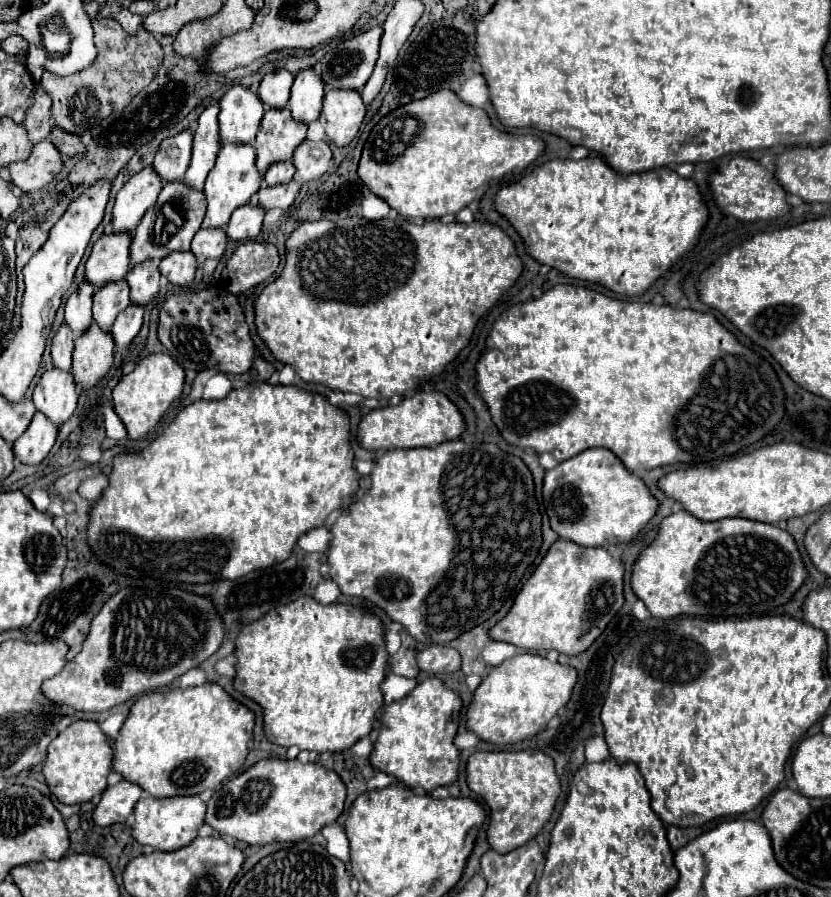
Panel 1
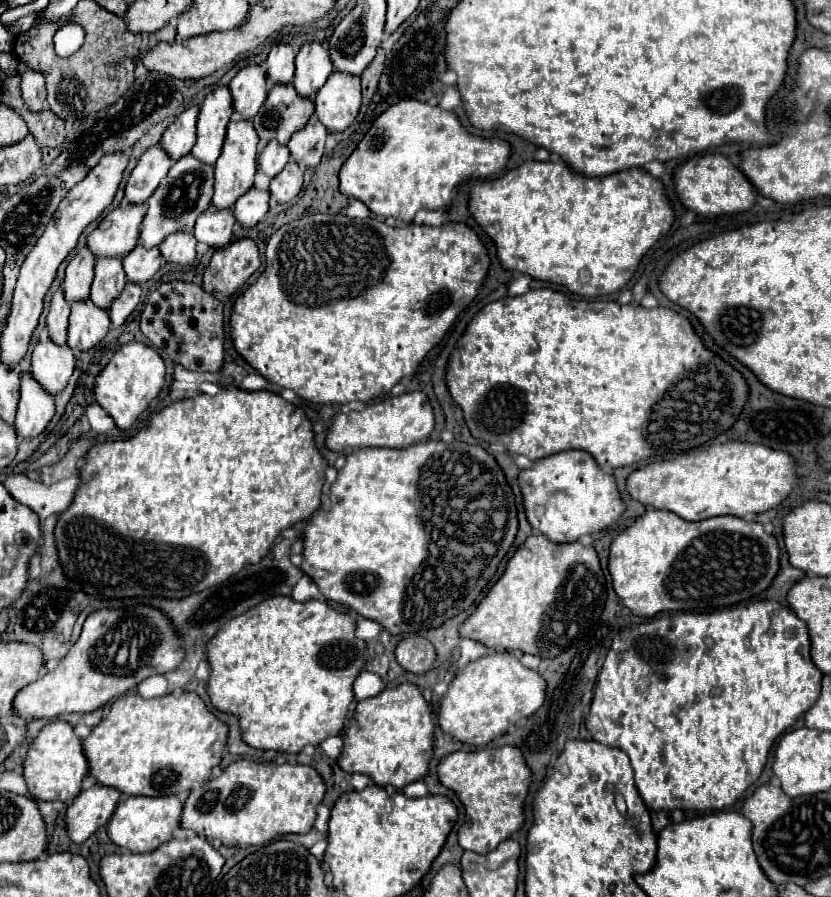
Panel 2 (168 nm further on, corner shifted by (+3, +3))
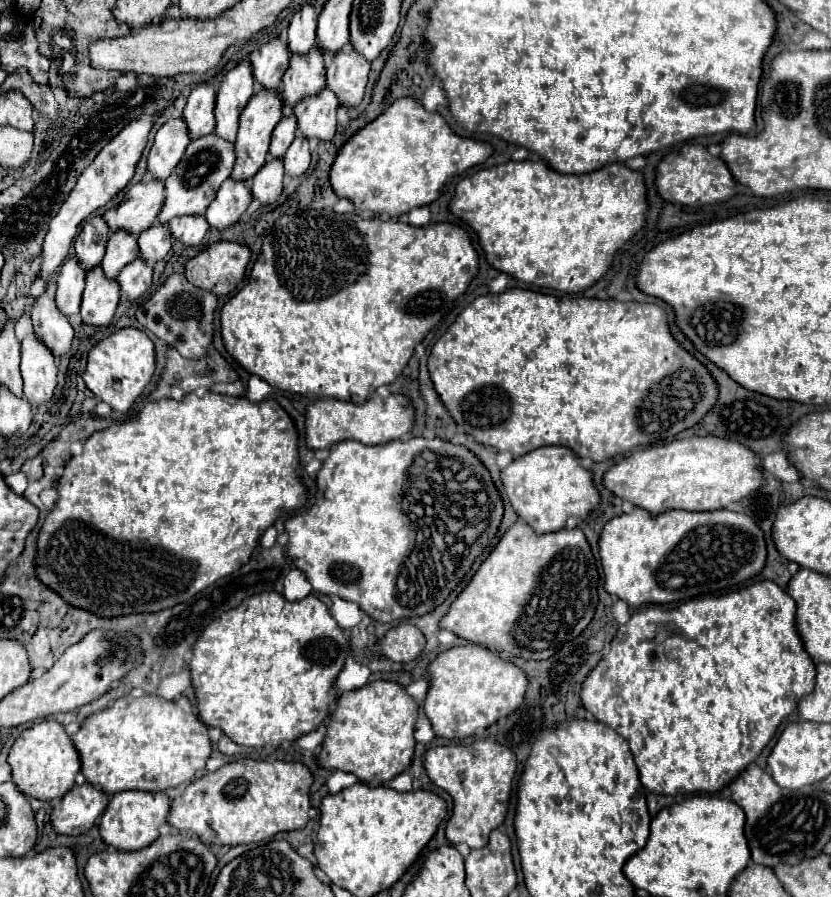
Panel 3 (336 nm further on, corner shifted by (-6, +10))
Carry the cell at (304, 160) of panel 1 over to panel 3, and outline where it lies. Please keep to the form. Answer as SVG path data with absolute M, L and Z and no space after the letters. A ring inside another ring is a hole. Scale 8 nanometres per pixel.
M329 89L317 97L307 97L295 107L299 131L309 141L331 141L337 127L337 99Z

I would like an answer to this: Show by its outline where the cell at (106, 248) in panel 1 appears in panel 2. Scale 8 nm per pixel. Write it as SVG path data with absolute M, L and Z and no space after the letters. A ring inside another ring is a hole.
M126 204L108 212L88 236L88 248L98 258L124 258L136 248L146 204Z

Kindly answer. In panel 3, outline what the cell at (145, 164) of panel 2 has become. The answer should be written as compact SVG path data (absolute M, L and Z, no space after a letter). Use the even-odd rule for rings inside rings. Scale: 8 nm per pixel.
M181 117L163 123L147 155L147 171L151 173L151 177L157 181L165 181L181 161L189 141L191 139Z

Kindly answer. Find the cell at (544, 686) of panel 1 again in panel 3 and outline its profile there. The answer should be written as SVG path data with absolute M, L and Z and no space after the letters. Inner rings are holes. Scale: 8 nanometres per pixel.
M475 643L453 647L449 651L441 653L429 665L429 673L431 673L431 689L427 693L423 709L429 717L435 733L439 737L447 737L447 739L463 739L463 737L473 737L473 735L483 733L489 725L511 715L525 701L525 695L529 689L529 677L521 667L517 667L511 661L501 659L499 653L495 653L487 647L481 647L481 645L475 645Z

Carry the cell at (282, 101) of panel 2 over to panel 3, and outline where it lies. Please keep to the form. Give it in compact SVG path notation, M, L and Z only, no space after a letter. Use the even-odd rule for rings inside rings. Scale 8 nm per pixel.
M313 49L309 57L291 57L289 69L281 81L281 99L285 107L295 107L299 101L311 95L319 95L325 89L325 65L323 55Z

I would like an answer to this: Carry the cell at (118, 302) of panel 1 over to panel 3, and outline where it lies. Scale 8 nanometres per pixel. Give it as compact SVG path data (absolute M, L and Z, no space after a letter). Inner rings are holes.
M111 233L109 241L107 241L107 253L105 253L105 259L101 263L101 269L103 269L105 277L117 279L121 269L125 265L129 265L131 261L135 261L137 257L139 257L137 237L133 237L131 233Z

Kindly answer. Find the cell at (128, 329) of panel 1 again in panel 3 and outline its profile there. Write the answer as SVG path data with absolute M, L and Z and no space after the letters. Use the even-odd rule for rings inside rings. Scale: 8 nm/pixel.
M141 259L133 261L133 265L127 265L121 271L121 277L117 277L117 283L121 287L121 295L127 301L137 301L149 289L151 277L153 277L151 265L145 265L145 261L141 261Z

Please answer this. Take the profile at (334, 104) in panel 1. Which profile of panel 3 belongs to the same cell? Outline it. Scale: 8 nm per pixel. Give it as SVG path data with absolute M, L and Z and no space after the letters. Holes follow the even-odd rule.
M345 47L337 57L327 65L327 89L335 93L339 105L357 107L363 101L363 93L367 87L369 63L351 47Z

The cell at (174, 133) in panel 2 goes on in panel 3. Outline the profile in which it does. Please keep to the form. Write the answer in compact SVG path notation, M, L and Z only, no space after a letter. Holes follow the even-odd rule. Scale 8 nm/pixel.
M197 85L191 91L187 105L183 109L183 119L187 123L191 141L213 133L215 129L213 105L215 105L215 89L211 85Z

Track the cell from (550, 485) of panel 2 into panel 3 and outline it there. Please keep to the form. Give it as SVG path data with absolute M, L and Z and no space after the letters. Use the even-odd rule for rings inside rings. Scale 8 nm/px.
M549 445L517 457L503 469L503 485L517 515L527 521L537 533L553 533L567 527L569 517L585 519L601 505L601 495L595 489L593 473L579 463L569 447Z

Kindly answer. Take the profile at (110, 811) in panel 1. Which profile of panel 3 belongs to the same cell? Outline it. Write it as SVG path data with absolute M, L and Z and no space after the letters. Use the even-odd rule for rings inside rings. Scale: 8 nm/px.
M81 772L77 774L75 784L81 787L73 787L51 811L51 823L57 833L83 835L107 809L109 797L101 789L87 783Z

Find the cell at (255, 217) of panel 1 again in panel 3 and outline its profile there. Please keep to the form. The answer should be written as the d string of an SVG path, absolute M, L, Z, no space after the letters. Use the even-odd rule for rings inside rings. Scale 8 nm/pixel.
M269 159L265 167L257 171L251 185L251 195L261 205L273 205L283 191L283 161Z

